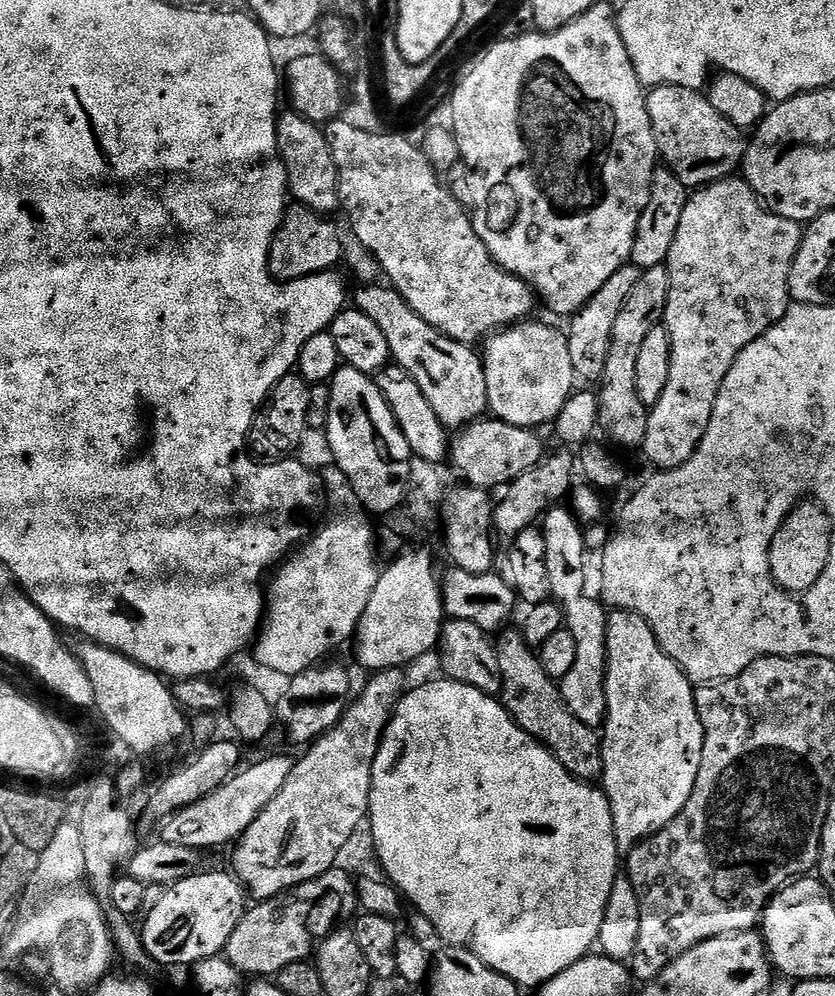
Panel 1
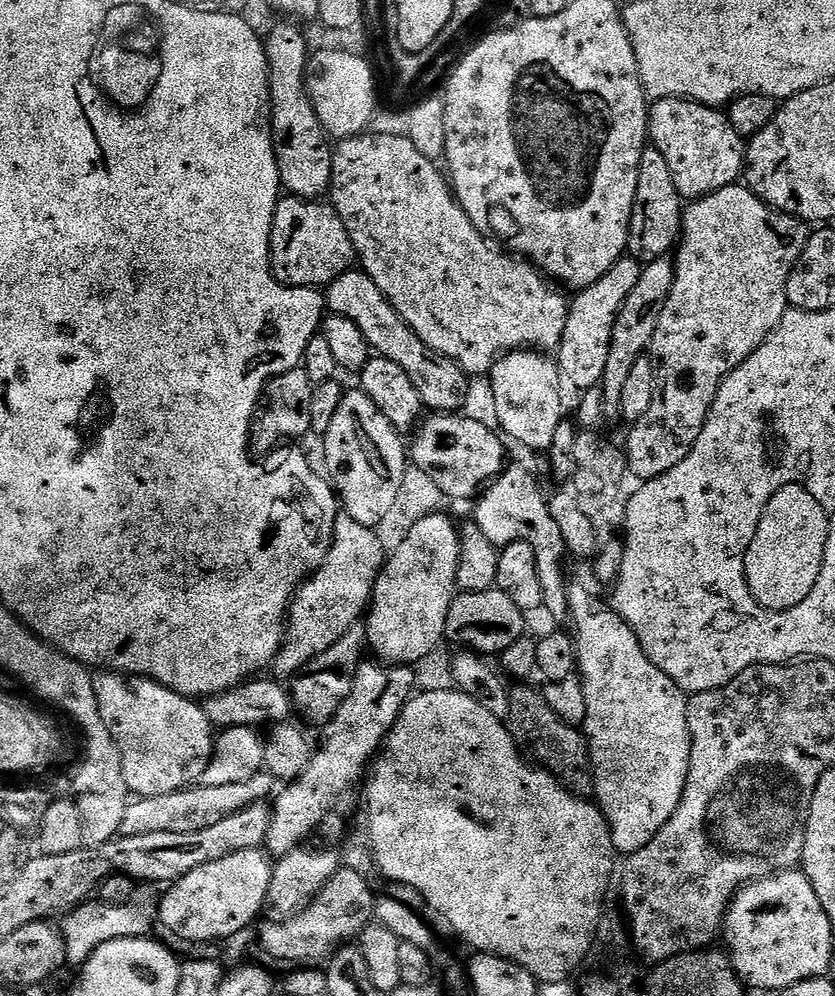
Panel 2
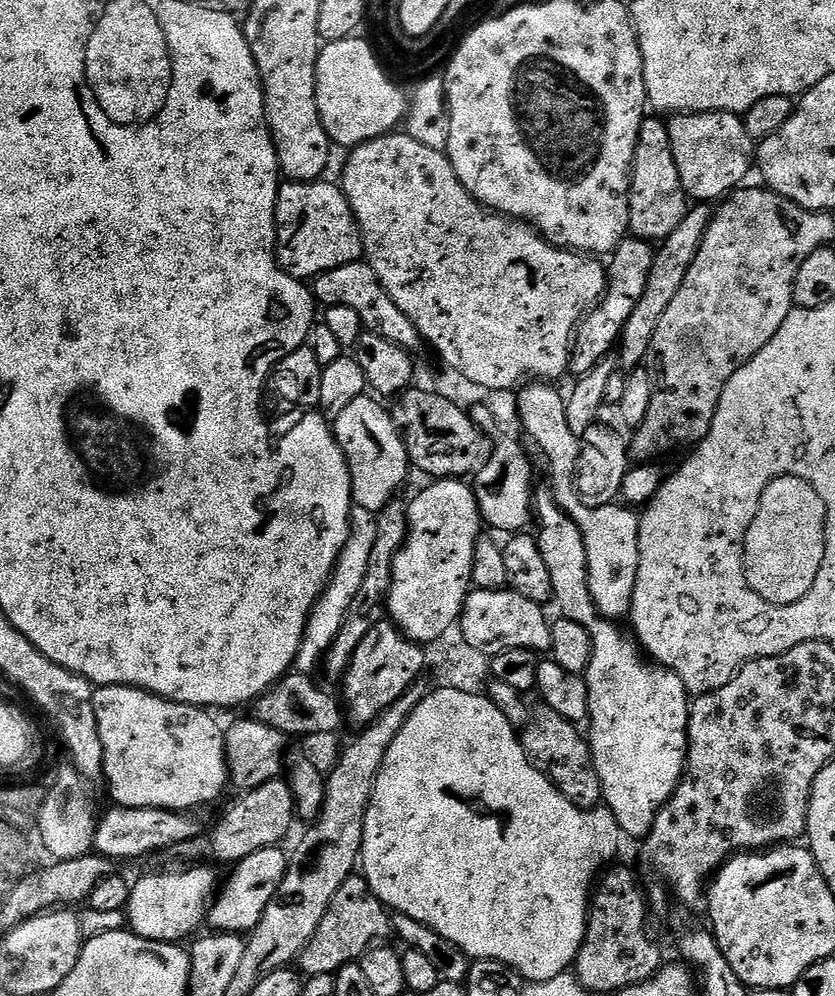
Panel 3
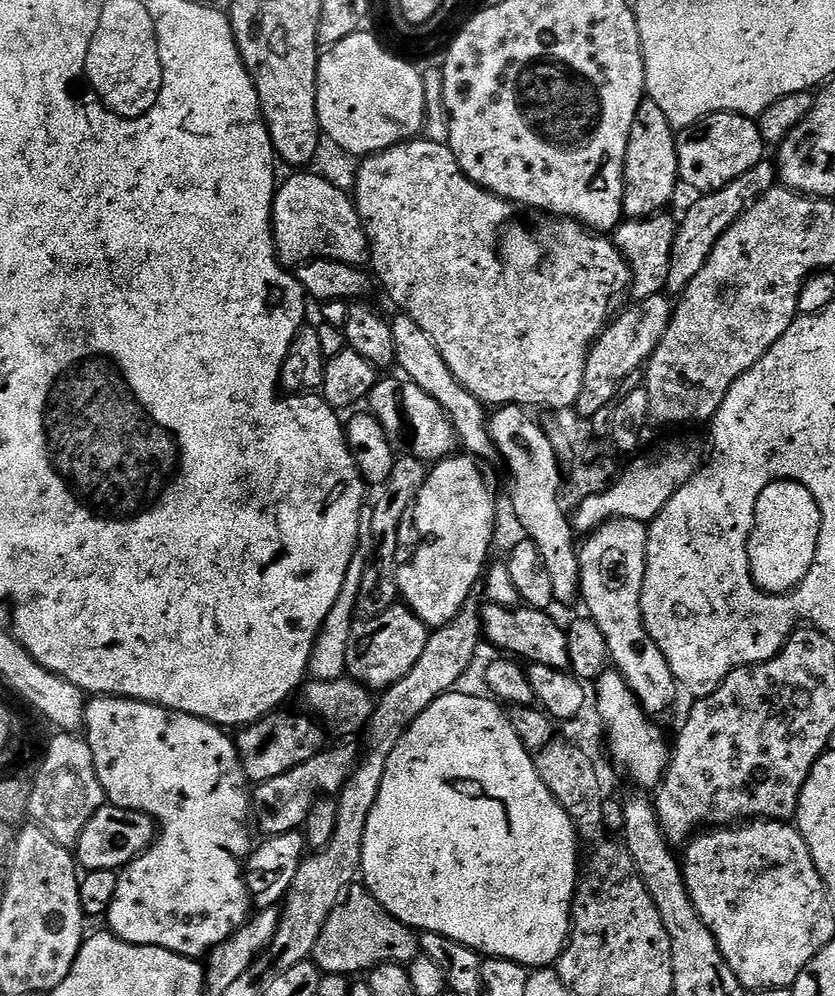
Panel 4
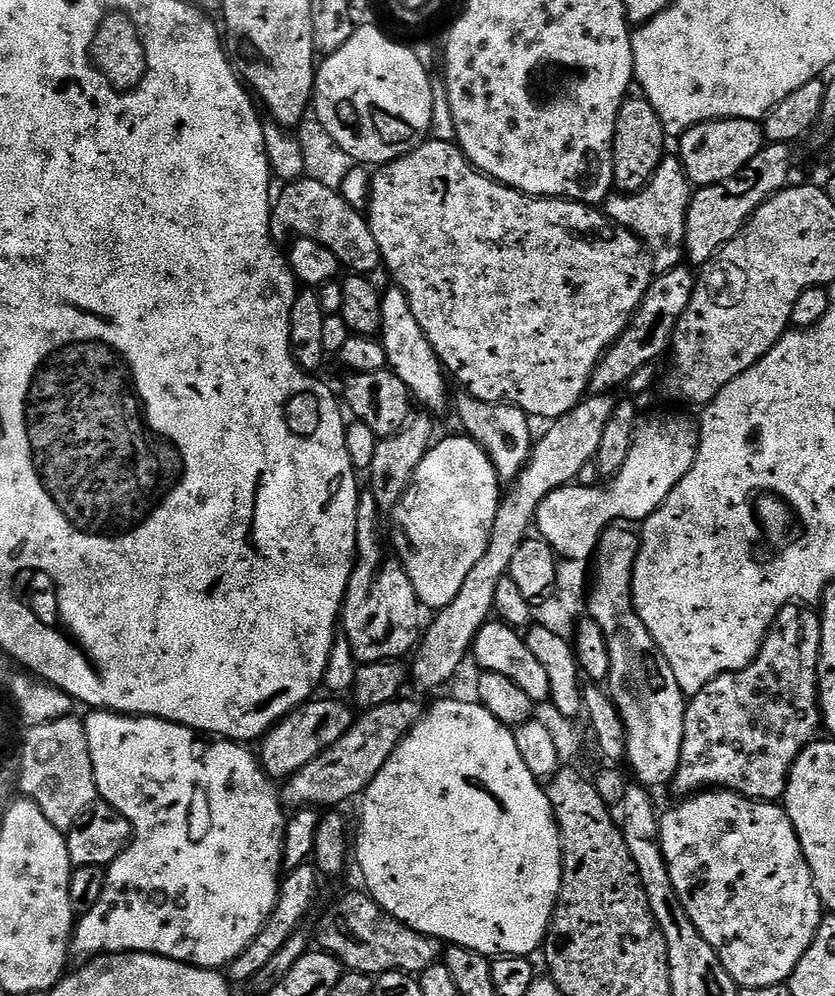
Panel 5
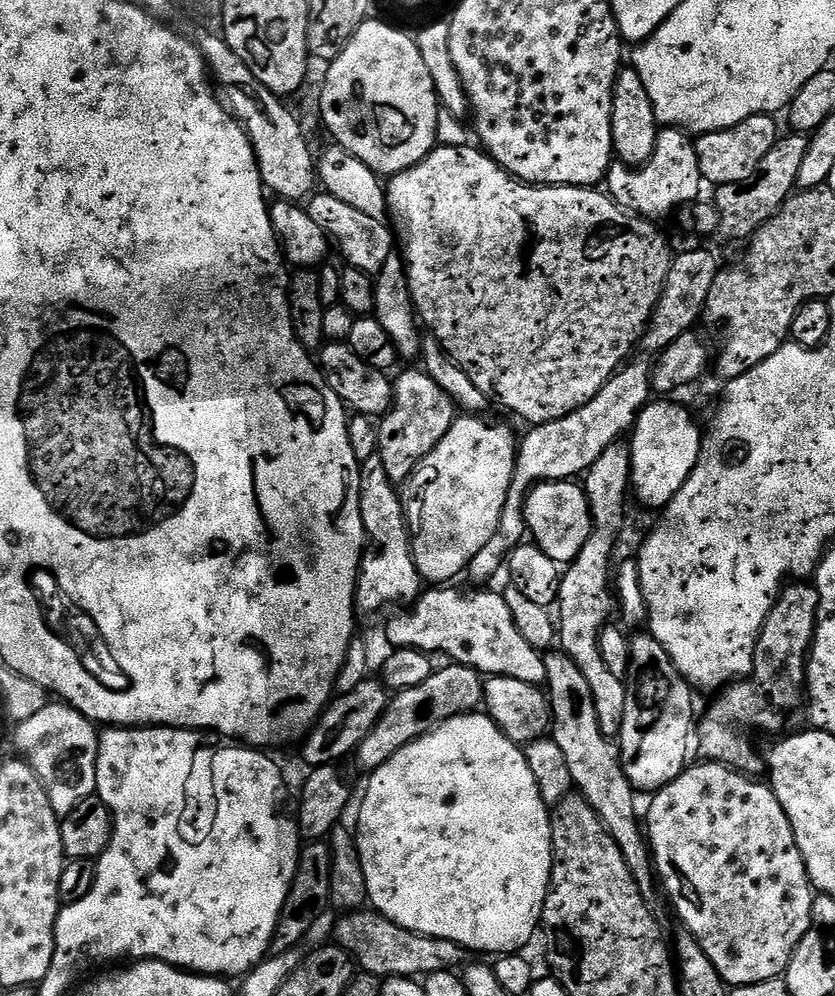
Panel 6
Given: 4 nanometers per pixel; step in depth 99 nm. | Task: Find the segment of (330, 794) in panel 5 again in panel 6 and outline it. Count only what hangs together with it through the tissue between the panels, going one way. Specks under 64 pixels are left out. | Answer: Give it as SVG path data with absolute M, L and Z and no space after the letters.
M448 662L445 665L445 668L437 667L433 670L430 676L424 682L419 683L418 686L397 691L389 699L388 705L384 707L382 718L378 718L374 730L370 730L370 734L366 734L366 738L362 738L362 742L356 747L354 753L354 760L357 760L365 768L365 773L375 772L383 764L390 762L390 758L394 758L394 754L398 754L398 750L402 750L410 742L422 738L427 732L433 732L439 724L445 724L455 716L466 716L481 707L485 683L481 673L474 668L469 668L466 664Z

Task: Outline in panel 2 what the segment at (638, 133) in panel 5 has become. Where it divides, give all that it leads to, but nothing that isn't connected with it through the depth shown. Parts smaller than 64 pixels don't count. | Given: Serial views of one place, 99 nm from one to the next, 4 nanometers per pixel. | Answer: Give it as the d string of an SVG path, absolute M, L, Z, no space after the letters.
M655 146L645 148L638 178L638 194L634 198L634 210L630 218L628 248L640 258L669 255L677 247L684 231L685 207L678 186L674 186L672 181L670 166L666 166L666 158Z

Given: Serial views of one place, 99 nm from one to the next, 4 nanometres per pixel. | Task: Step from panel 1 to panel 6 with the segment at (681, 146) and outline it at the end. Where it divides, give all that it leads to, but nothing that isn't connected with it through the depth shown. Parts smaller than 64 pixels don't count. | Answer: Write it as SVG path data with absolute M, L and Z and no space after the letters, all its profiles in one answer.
M771 115L751 116L726 130L706 132L695 137L696 153L698 154L698 170L705 181L712 186L722 184L741 184L746 182L758 170L758 162L770 154L776 145L778 131Z

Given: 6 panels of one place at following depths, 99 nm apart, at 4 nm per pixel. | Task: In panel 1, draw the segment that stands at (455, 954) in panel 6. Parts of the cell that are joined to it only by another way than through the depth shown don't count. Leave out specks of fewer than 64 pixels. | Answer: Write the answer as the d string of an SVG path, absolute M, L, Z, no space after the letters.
M331 868L326 874L291 888L280 896L253 903L245 911L242 922L238 922L238 930L230 934L230 942L223 955L245 977L274 978L286 966L308 960L317 947L318 938L337 923L336 919L348 922L357 912L357 881L346 870Z

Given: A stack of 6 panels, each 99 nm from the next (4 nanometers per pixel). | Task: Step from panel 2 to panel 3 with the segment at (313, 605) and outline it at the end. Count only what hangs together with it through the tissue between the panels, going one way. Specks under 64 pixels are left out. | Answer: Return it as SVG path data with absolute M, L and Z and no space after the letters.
M353 507L352 532L348 535L348 541L338 558L332 577L328 579L328 585L324 587L324 593L320 595L319 602L312 608L300 649L296 655L294 668L297 673L315 673L315 668L321 667L324 655L330 650L334 638L338 638L338 630L342 630L342 622L350 610L350 602L354 602L354 594L358 594L358 589L362 587L362 581L366 578L366 566L370 566L370 553L374 551L374 542L378 538L376 517L375 512Z

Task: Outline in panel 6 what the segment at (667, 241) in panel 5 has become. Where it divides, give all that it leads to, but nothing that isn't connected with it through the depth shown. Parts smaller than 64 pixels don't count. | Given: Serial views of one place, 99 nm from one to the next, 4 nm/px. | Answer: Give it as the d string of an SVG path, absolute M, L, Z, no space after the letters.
M664 126L657 131L654 152L645 164L629 168L627 164L613 162L606 177L606 191L614 203L622 206L625 212L633 212L653 222L660 222L672 211L673 215L677 210L697 203L701 199L700 184L702 177L693 137L675 126Z

